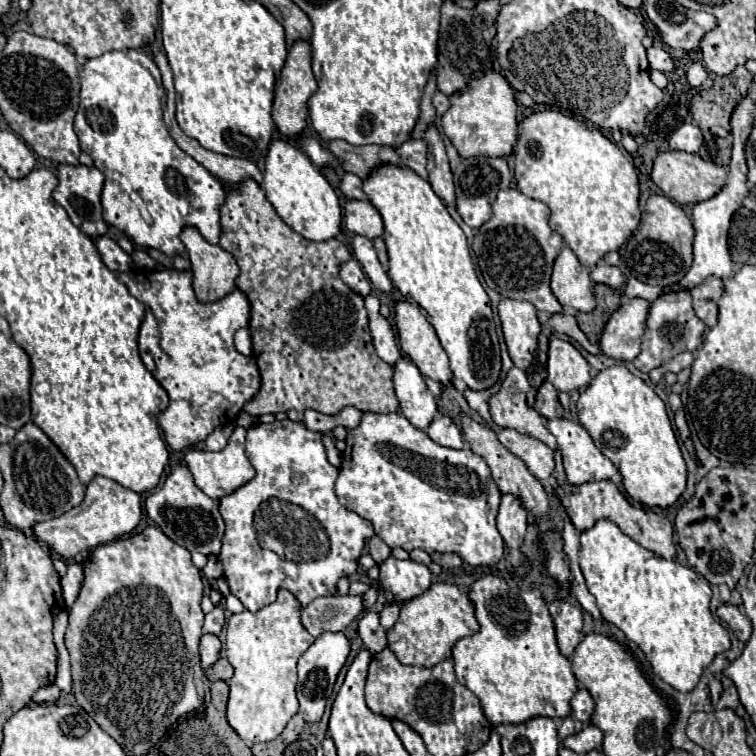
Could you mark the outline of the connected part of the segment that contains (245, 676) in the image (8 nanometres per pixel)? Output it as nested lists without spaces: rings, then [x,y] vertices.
[[[278,590],[278,600],[258,612],[232,614],[226,626],[226,658],[234,668],[228,698],[228,724],[248,744],[276,740],[290,716],[298,710],[296,660],[314,638],[300,624],[300,606],[286,590]]]

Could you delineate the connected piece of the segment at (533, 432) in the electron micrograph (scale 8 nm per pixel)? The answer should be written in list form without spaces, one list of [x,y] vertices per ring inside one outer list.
[[[510,368],[500,390],[488,400],[492,420],[500,428],[514,428],[520,434],[542,440],[552,450],[558,450],[556,438],[544,426],[544,418],[526,404],[526,390],[530,388],[525,371]]]

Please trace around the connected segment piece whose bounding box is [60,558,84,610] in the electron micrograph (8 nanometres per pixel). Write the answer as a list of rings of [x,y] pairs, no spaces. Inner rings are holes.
[[[74,558],[66,562],[68,566],[68,572],[66,576],[62,578],[62,594],[64,594],[64,602],[66,602],[66,608],[70,610],[70,606],[74,604],[74,600],[78,598],[78,592],[80,592],[80,586],[82,586],[82,580],[84,580],[84,570],[82,570],[82,564],[76,562]]]

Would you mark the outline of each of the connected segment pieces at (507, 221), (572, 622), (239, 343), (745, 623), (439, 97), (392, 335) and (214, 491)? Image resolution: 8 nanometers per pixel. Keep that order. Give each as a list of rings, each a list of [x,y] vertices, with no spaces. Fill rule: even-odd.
[[[516,188],[500,190],[492,210],[494,216],[474,230],[472,242],[472,250],[478,258],[478,268],[486,284],[504,298],[528,300],[536,306],[536,310],[544,310],[548,314],[562,312],[564,308],[550,292],[552,264],[562,248],[562,236],[548,226],[550,210]]]
[[[554,600],[548,608],[556,626],[558,648],[562,656],[570,658],[582,638],[582,612],[566,600]]]
[[[240,328],[234,336],[234,344],[236,344],[236,350],[240,350],[244,356],[250,356],[252,354],[252,340],[250,340],[250,330],[248,328]]]
[[[722,604],[722,606],[718,606],[716,616],[736,634],[738,640],[748,642],[748,638],[750,638],[750,634],[752,634],[752,624],[750,624],[750,620],[738,610],[738,606]]]
[[[436,90],[434,92],[434,96],[432,96],[432,102],[434,102],[434,108],[436,108],[436,114],[438,114],[438,118],[450,108],[450,98],[446,96],[446,94],[442,94],[440,90]]]
[[[374,294],[366,296],[364,304],[366,304],[366,310],[368,310],[368,318],[370,318],[372,344],[374,344],[376,352],[380,354],[380,358],[384,362],[388,362],[390,366],[394,366],[396,360],[402,356],[398,342],[396,342],[396,330],[394,330],[392,322],[380,314],[380,302]]]
[[[236,426],[232,436],[228,438],[228,444],[220,452],[206,452],[206,450],[198,450],[198,448],[184,450],[184,460],[194,476],[196,486],[202,492],[206,492],[212,500],[220,500],[224,494],[230,494],[232,490],[240,488],[244,482],[254,478],[256,472],[244,452],[244,442],[246,442],[246,428]]]

